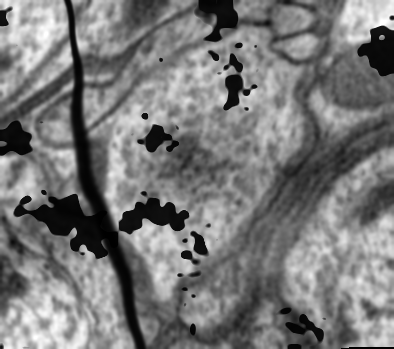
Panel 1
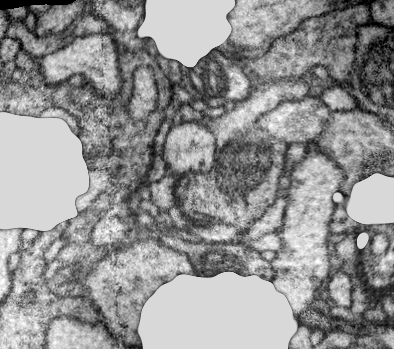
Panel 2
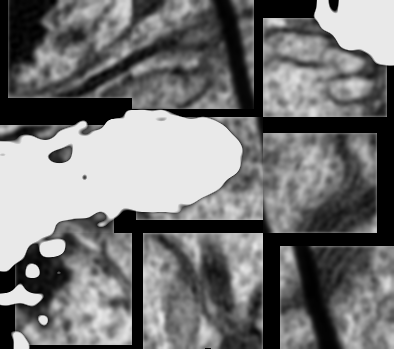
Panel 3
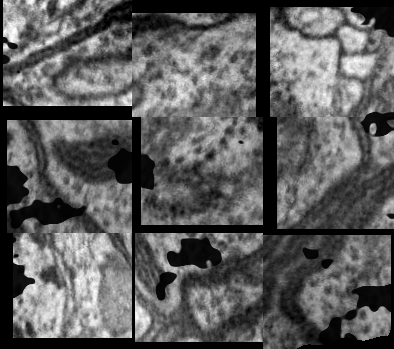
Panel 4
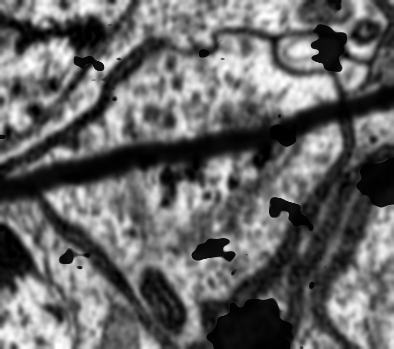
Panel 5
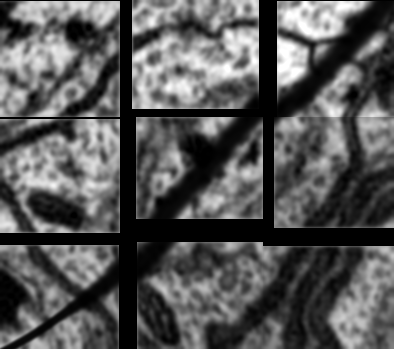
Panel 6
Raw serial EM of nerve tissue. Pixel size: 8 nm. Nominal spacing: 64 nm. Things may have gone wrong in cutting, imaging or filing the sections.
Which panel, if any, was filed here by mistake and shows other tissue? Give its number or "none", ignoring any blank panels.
2

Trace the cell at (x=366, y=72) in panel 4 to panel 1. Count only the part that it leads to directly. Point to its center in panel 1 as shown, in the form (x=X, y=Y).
(x=301, y=48)

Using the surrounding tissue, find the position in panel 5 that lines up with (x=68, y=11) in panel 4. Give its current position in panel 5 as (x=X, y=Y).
(x=70, y=88)

